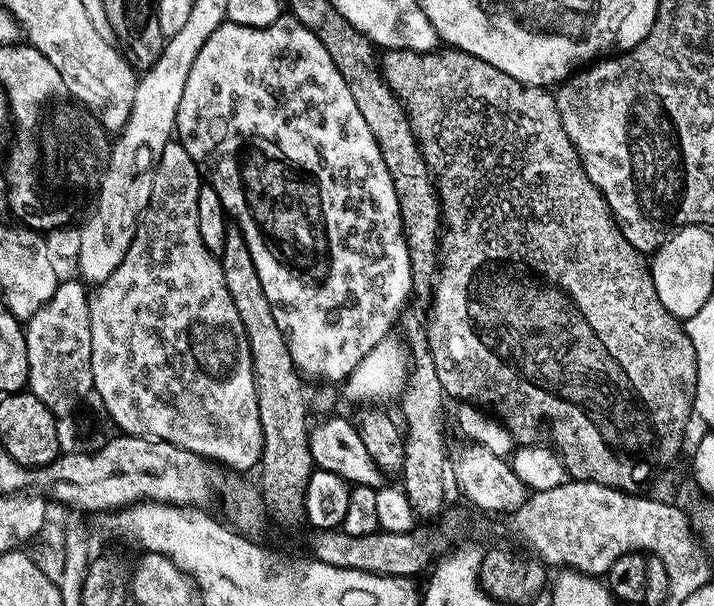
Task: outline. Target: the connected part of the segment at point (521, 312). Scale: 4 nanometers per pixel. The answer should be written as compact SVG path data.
M445 47L434 52L394 48L385 51L378 63L388 89L396 95L412 122L412 133L420 144L440 198L443 232L438 240L438 252L442 259L431 293L432 317L429 320L427 318L426 329L434 370L445 393L451 399L453 396L456 400L464 400L460 402L467 402L481 410L505 402L532 420L542 419L552 431L551 443L571 479L589 480L635 494L647 489L657 475L656 467L670 463L679 454L680 443L684 440L684 427L688 419L693 419L698 358L694 354L694 342L690 342L684 333L683 323L670 315L666 306L662 306L658 290L654 290L649 257L626 242L606 198L598 186L590 182L576 147L570 142L566 130L562 130L562 118L558 118L555 95L548 88L518 82L518 78L502 74L502 70L490 66L490 62L482 62L482 58L474 58L456 48Z

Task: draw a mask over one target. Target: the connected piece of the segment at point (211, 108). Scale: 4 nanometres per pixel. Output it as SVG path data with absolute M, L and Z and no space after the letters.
M291 14L281 15L269 28L238 26L231 22L220 24L218 30L206 38L206 46L198 50L198 58L194 58L190 78L186 78L186 90L182 90L182 102L178 102L175 135L195 162L201 177L217 192L235 227L246 238L250 258L254 258L254 270L258 270L258 282L262 282L266 302L270 302L274 322L278 322L278 330L282 330L286 338L296 369L308 378L318 376L322 382L347 380L358 362L362 362L362 358L366 358L378 342L389 339L391 332L388 331L405 311L404 303L408 295L413 295L414 285L406 225L400 221L398 194L394 190L390 170L386 170L386 162L382 162L382 150L378 150L378 142L374 142L374 134L370 134L366 118L362 118L358 111L354 94L350 94L350 86L346 86L346 78L338 74L338 66L334 66L330 54L326 54L326 46L322 46L316 35Z

